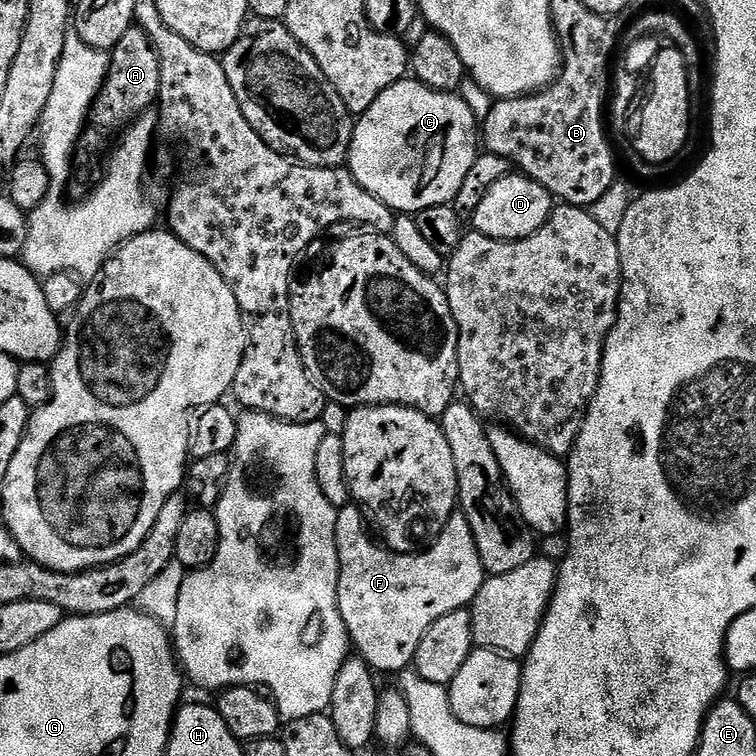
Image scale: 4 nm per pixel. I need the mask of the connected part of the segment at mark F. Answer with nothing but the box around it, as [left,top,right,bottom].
[336,507,486,674]

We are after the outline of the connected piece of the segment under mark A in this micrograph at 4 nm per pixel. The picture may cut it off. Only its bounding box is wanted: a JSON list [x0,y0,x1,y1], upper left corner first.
[70,26,162,197]

